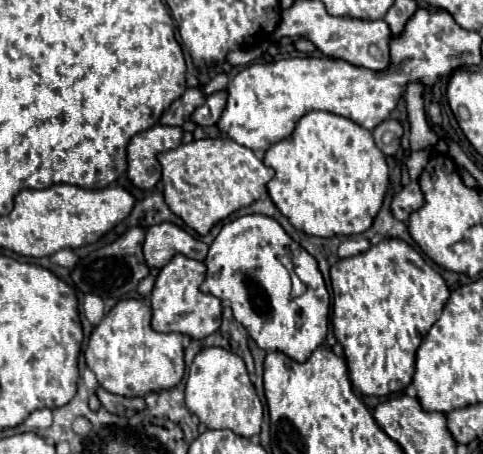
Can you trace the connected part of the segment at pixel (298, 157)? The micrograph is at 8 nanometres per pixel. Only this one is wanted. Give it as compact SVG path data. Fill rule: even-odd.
M321 110L307 112L297 122L289 138L267 148L263 162L275 170L275 176L267 184L273 204L291 222L291 226L311 236L327 238L335 234L349 236L365 232L371 226L377 210L381 208L385 192L389 188L387 162L383 152L375 146L371 132L349 118L331 112L321 112Z

